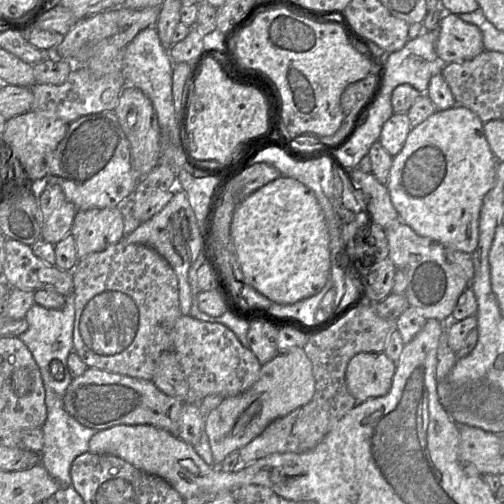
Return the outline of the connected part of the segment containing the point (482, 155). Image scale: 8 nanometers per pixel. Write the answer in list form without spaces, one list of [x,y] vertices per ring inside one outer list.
[[[456,104],[446,110],[437,110],[411,129],[404,147],[392,159],[386,186],[400,220],[418,235],[436,241],[444,247],[472,253],[478,244],[483,198],[495,184],[497,162],[499,161],[486,140],[483,122],[470,109]]]

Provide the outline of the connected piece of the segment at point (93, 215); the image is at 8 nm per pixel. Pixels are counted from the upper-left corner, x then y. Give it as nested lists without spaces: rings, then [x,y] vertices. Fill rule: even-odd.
[[[117,207],[77,211],[70,234],[75,241],[78,260],[103,251],[125,236],[122,212]]]

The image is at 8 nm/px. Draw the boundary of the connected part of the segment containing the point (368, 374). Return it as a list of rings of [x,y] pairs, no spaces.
[[[383,352],[355,355],[345,373],[346,386],[357,403],[386,395],[391,386],[396,363]]]

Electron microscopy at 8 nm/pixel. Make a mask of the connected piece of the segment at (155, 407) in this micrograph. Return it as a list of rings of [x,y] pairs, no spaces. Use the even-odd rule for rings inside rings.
[[[87,368],[82,375],[72,379],[64,394],[63,406],[80,424],[96,430],[122,424],[152,425],[178,436],[183,402],[160,391],[151,380]]]

